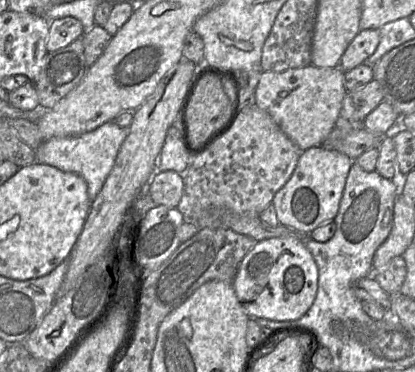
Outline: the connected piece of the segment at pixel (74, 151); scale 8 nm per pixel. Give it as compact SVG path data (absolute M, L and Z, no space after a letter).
M108 121L93 131L68 137L53 137L44 140L35 150L36 161L53 166L64 172L72 172L84 178L88 187L90 202L94 201L101 191L106 178L111 172L118 151L128 134L128 128Z

